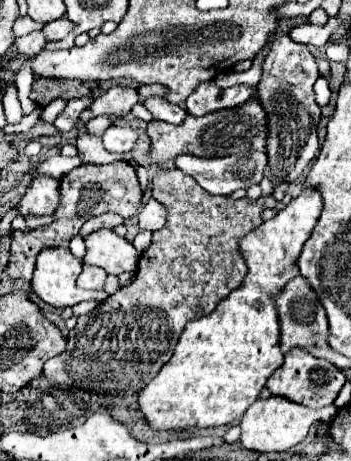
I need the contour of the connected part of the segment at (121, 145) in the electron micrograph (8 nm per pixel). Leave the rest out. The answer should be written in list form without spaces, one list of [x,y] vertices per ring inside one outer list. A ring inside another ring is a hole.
[[[116,124],[106,128],[106,132],[102,134],[104,148],[108,152],[118,152],[118,154],[130,152],[134,142],[136,142],[136,138],[138,138],[138,132],[134,128],[130,128],[130,126],[116,126]]]

